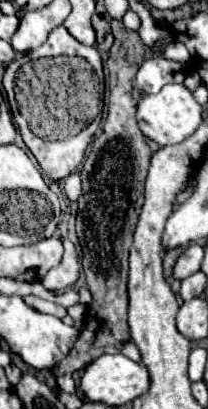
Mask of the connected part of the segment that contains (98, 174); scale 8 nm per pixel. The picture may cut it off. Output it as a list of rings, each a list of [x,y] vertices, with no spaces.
[[[112,19],[114,45],[108,53],[106,67],[110,71],[110,99],[108,117],[102,133],[92,143],[92,153],[84,161],[82,169],[82,195],[78,199],[76,233],[82,245],[82,267],[86,275],[88,289],[94,297],[88,307],[84,329],[70,351],[70,355],[56,365],[56,373],[74,373],[84,369],[90,361],[100,357],[100,353],[116,353],[122,341],[130,339],[126,311],[126,279],[128,279],[128,251],[132,245],[132,235],[138,223],[138,215],[144,203],[144,179],[150,163],[152,149],[144,141],[142,131],[136,123],[136,107],[140,101],[140,89],[136,87],[136,71],[144,61],[146,45],[140,41],[136,31],[130,31],[122,21]]]

